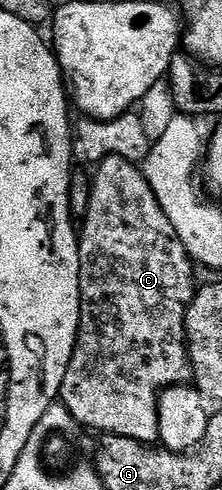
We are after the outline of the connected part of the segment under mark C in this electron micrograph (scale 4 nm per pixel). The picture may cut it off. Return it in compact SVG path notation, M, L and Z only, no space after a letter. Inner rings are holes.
M106 156L95 163L96 175L92 178L92 191L88 194L88 207L84 210L84 226L79 227L80 239L80 323L76 333L74 352L70 356L70 364L66 368L66 376L62 380L59 401L70 412L73 423L89 426L101 435L117 434L145 443L155 443L159 439L159 400L160 394L171 386L183 386L193 381L192 361L188 359L188 333L186 332L186 312L190 308L193 296L198 289L197 271L182 240L178 240L178 232L174 232L174 224L170 224L170 216L162 212L162 204L158 204L158 196L154 196L154 188L146 180L143 169L137 163L121 158Z

